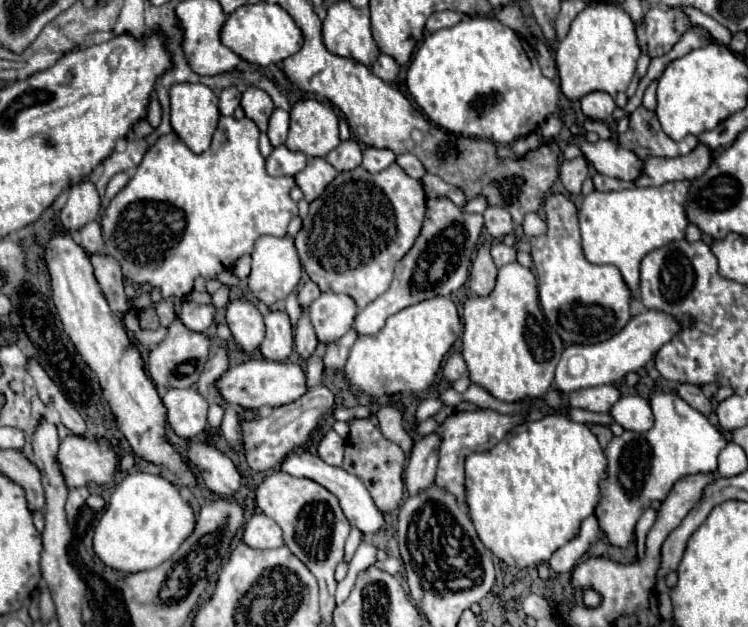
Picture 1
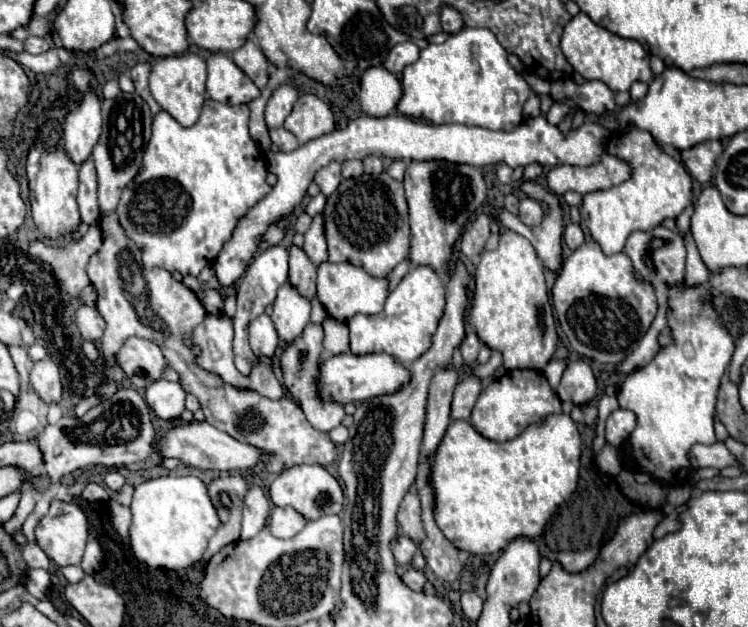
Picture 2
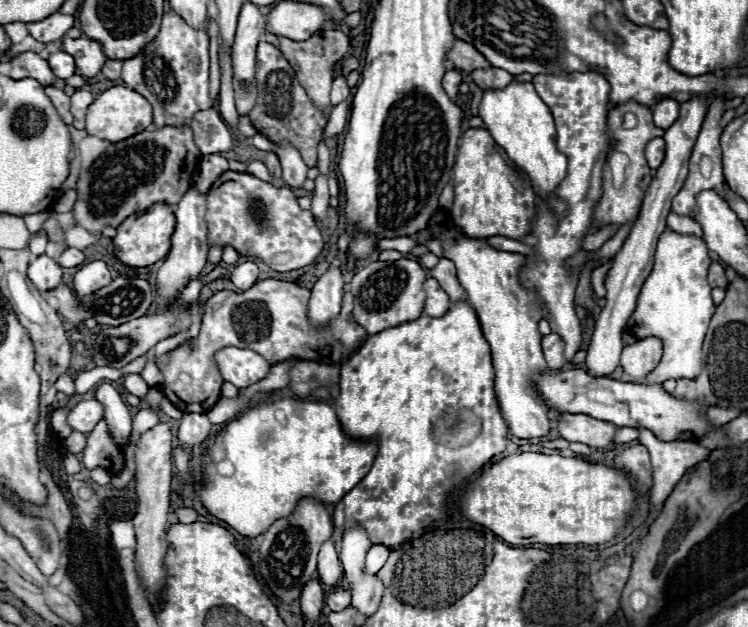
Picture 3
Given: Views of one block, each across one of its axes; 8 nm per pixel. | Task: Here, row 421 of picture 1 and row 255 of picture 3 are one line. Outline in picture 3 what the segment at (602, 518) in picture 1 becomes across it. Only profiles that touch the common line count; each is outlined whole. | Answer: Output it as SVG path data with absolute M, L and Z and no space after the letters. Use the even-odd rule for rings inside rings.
M666 230L654 254L654 268L648 280L644 282L634 314L630 316L630 332L644 340L648 336L656 336L662 340L662 360L646 376L646 384L662 384L666 380L680 378L696 378L702 368L702 340L708 330L708 322L714 314L714 302L708 286L708 266L710 266L708 248L702 238L690 234L678 234Z

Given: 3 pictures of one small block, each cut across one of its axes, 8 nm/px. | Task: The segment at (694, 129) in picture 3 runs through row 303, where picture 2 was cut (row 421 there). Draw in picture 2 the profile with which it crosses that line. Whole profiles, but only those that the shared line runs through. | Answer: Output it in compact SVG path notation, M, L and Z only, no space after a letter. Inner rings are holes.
M624 408L614 410L606 420L606 440L608 444L620 448L624 440L628 440L632 428L636 426L636 414L628 412Z

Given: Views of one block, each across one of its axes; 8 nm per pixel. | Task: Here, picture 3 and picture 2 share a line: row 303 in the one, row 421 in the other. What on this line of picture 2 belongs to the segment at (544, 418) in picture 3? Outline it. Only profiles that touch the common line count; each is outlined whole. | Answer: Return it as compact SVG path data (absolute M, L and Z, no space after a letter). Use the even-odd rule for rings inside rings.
M510 370L502 378L494 380L480 396L472 410L470 424L488 440L506 442L516 438L526 426L544 420L550 414L560 414L560 398L550 388L546 376L540 370Z

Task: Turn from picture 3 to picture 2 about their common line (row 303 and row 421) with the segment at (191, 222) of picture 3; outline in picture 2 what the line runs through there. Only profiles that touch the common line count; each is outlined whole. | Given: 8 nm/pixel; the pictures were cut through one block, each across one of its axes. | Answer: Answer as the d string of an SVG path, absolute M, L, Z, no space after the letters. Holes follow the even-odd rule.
M156 380L156 384L150 384L146 388L146 402L162 420L176 420L184 412L184 398L186 392L178 382L168 380Z

